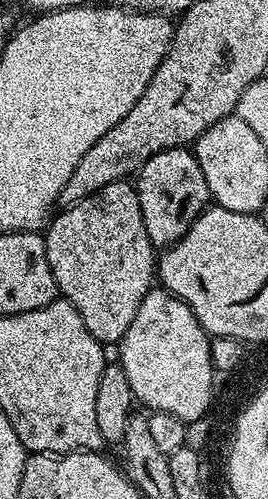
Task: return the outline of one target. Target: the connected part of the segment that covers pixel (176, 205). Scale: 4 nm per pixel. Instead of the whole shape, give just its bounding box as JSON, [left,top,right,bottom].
[136,147,211,250]

